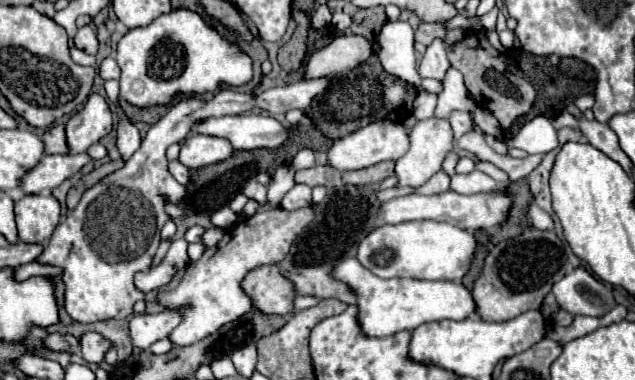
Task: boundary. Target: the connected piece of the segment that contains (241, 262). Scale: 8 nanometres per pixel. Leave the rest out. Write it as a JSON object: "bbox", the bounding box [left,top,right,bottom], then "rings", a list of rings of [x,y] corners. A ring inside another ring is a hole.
{"bbox":[158,206,316,346],"rings":[[[304,206],[298,210],[274,208],[268,212],[254,214],[252,218],[244,222],[240,220],[230,230],[226,230],[224,238],[214,248],[206,248],[198,262],[190,262],[178,288],[158,296],[158,302],[166,304],[172,310],[192,306],[186,308],[184,320],[168,336],[172,344],[188,346],[200,342],[202,338],[220,330],[224,324],[234,322],[248,310],[252,310],[252,298],[248,298],[248,294],[240,290],[244,274],[248,274],[248,270],[254,270],[256,266],[282,262],[292,242],[308,228],[308,222],[312,222],[312,218],[316,218],[316,210],[312,206]]]}

